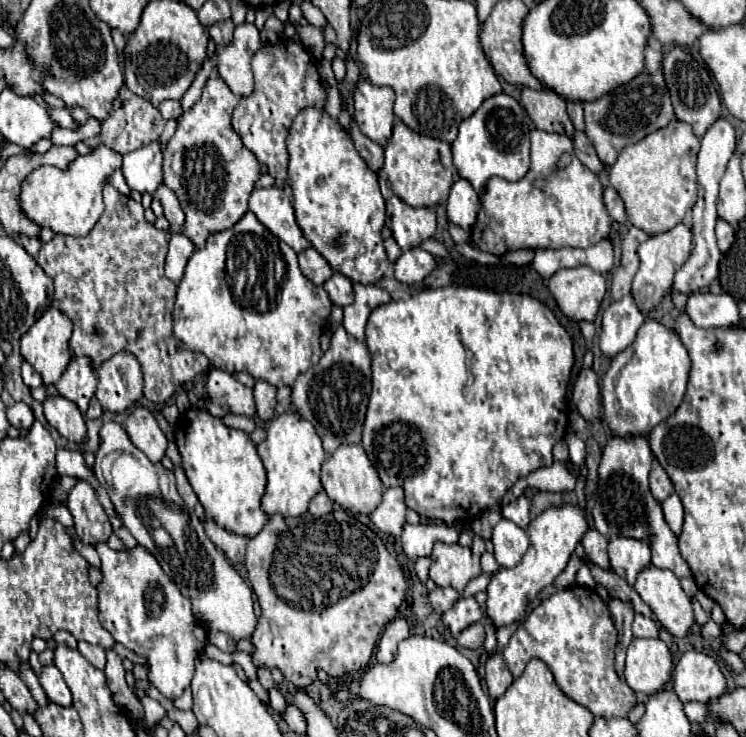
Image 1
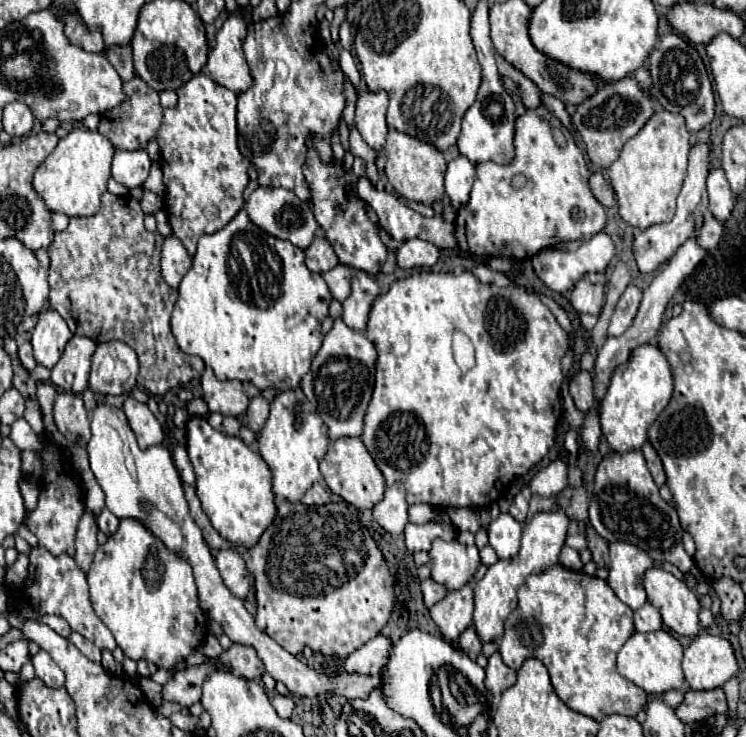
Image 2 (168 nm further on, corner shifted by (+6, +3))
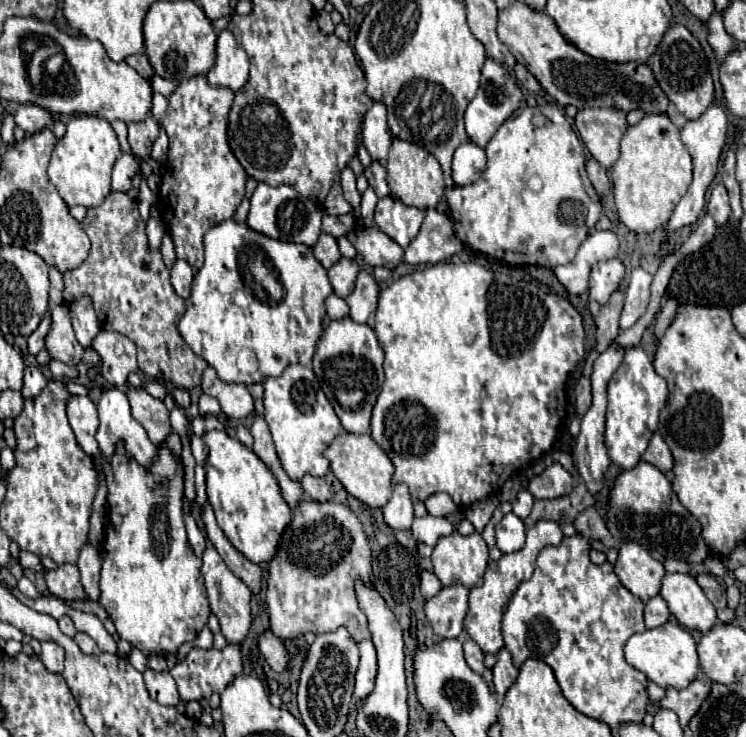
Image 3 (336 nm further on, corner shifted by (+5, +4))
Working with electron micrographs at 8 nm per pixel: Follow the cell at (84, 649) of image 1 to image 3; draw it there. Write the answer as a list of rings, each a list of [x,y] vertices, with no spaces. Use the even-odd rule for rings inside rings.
[[[77,632],[73,640],[77,642],[77,646],[79,646],[85,654],[99,654],[99,652],[101,652],[101,650],[99,650],[99,646],[95,644],[95,640],[93,640],[93,638],[89,638],[85,632]]]

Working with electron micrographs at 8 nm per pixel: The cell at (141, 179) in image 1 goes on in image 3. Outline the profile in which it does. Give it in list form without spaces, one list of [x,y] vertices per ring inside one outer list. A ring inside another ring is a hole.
[[[125,152],[117,162],[115,162],[115,168],[113,168],[113,186],[111,190],[113,192],[127,192],[131,188],[131,180],[135,174],[139,174],[139,166],[141,166],[141,160],[135,158],[133,154]]]

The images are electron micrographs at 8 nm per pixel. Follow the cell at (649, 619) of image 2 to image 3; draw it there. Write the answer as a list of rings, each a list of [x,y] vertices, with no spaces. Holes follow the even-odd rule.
[[[661,596],[651,598],[645,604],[645,626],[647,628],[657,628],[657,626],[665,624],[667,620],[669,620],[669,610],[667,610],[665,600]]]

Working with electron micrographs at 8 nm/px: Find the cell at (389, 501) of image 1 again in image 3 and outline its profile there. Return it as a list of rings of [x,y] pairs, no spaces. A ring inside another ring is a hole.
[[[405,484],[393,486],[391,500],[383,506],[385,524],[395,530],[409,530],[413,522],[413,500]]]

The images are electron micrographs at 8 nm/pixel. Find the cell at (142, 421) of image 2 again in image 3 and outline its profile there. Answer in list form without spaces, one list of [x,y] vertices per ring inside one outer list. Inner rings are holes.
[[[129,388],[127,398],[131,404],[133,418],[145,428],[149,440],[155,446],[159,446],[171,428],[169,426],[169,410],[165,408],[165,404],[161,400],[149,396],[145,390]]]

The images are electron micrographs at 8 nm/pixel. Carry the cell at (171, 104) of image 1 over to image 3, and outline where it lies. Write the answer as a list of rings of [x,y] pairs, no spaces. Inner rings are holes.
[[[153,76],[153,78],[151,78],[151,86],[153,86],[155,92],[163,94],[165,98],[169,98],[169,96],[173,94],[173,90],[175,90],[175,84],[173,84],[173,82],[169,82],[169,80],[165,80],[165,78],[159,78],[159,76]]]

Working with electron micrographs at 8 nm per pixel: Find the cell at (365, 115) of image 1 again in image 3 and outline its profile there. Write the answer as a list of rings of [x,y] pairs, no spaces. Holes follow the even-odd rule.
[[[373,102],[363,120],[363,144],[369,150],[371,158],[379,164],[385,164],[387,152],[391,146],[391,134],[387,128],[387,108],[383,102]]]

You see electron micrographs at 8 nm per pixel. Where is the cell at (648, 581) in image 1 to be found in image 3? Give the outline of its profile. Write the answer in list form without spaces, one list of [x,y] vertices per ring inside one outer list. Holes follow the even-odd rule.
[[[665,574],[659,594],[667,602],[669,612],[687,630],[699,630],[705,634],[717,622],[713,604],[689,574]]]

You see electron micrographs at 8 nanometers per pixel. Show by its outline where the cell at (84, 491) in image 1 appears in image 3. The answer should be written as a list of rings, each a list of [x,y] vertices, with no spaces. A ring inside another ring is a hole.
[[[89,542],[81,548],[77,568],[81,572],[81,584],[89,596],[89,600],[99,600],[99,568],[101,568],[101,556],[95,546]]]

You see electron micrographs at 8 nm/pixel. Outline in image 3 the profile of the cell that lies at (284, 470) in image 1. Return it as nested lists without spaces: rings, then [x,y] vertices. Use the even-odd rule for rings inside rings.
[[[289,366],[281,376],[267,378],[265,386],[265,420],[271,430],[277,456],[283,470],[295,482],[301,482],[305,474],[325,476],[329,472],[329,462],[323,458],[325,448],[339,434],[341,424],[335,416],[329,400],[319,388],[319,380],[307,366]]]

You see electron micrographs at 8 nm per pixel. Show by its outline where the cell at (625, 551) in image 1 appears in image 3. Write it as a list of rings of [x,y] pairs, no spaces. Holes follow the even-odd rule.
[[[625,542],[619,548],[615,574],[619,582],[645,604],[649,598],[659,594],[659,584],[665,574],[665,568],[639,544]]]

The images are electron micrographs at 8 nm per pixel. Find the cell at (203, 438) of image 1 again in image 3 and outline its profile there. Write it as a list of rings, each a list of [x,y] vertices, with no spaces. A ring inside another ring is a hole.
[[[211,430],[201,438],[207,446],[207,498],[215,510],[217,524],[231,544],[251,562],[263,564],[271,560],[271,556],[275,556],[275,544],[279,542],[283,528],[291,522],[291,508],[283,500],[275,476],[255,456],[253,450],[231,438],[225,430]]]

